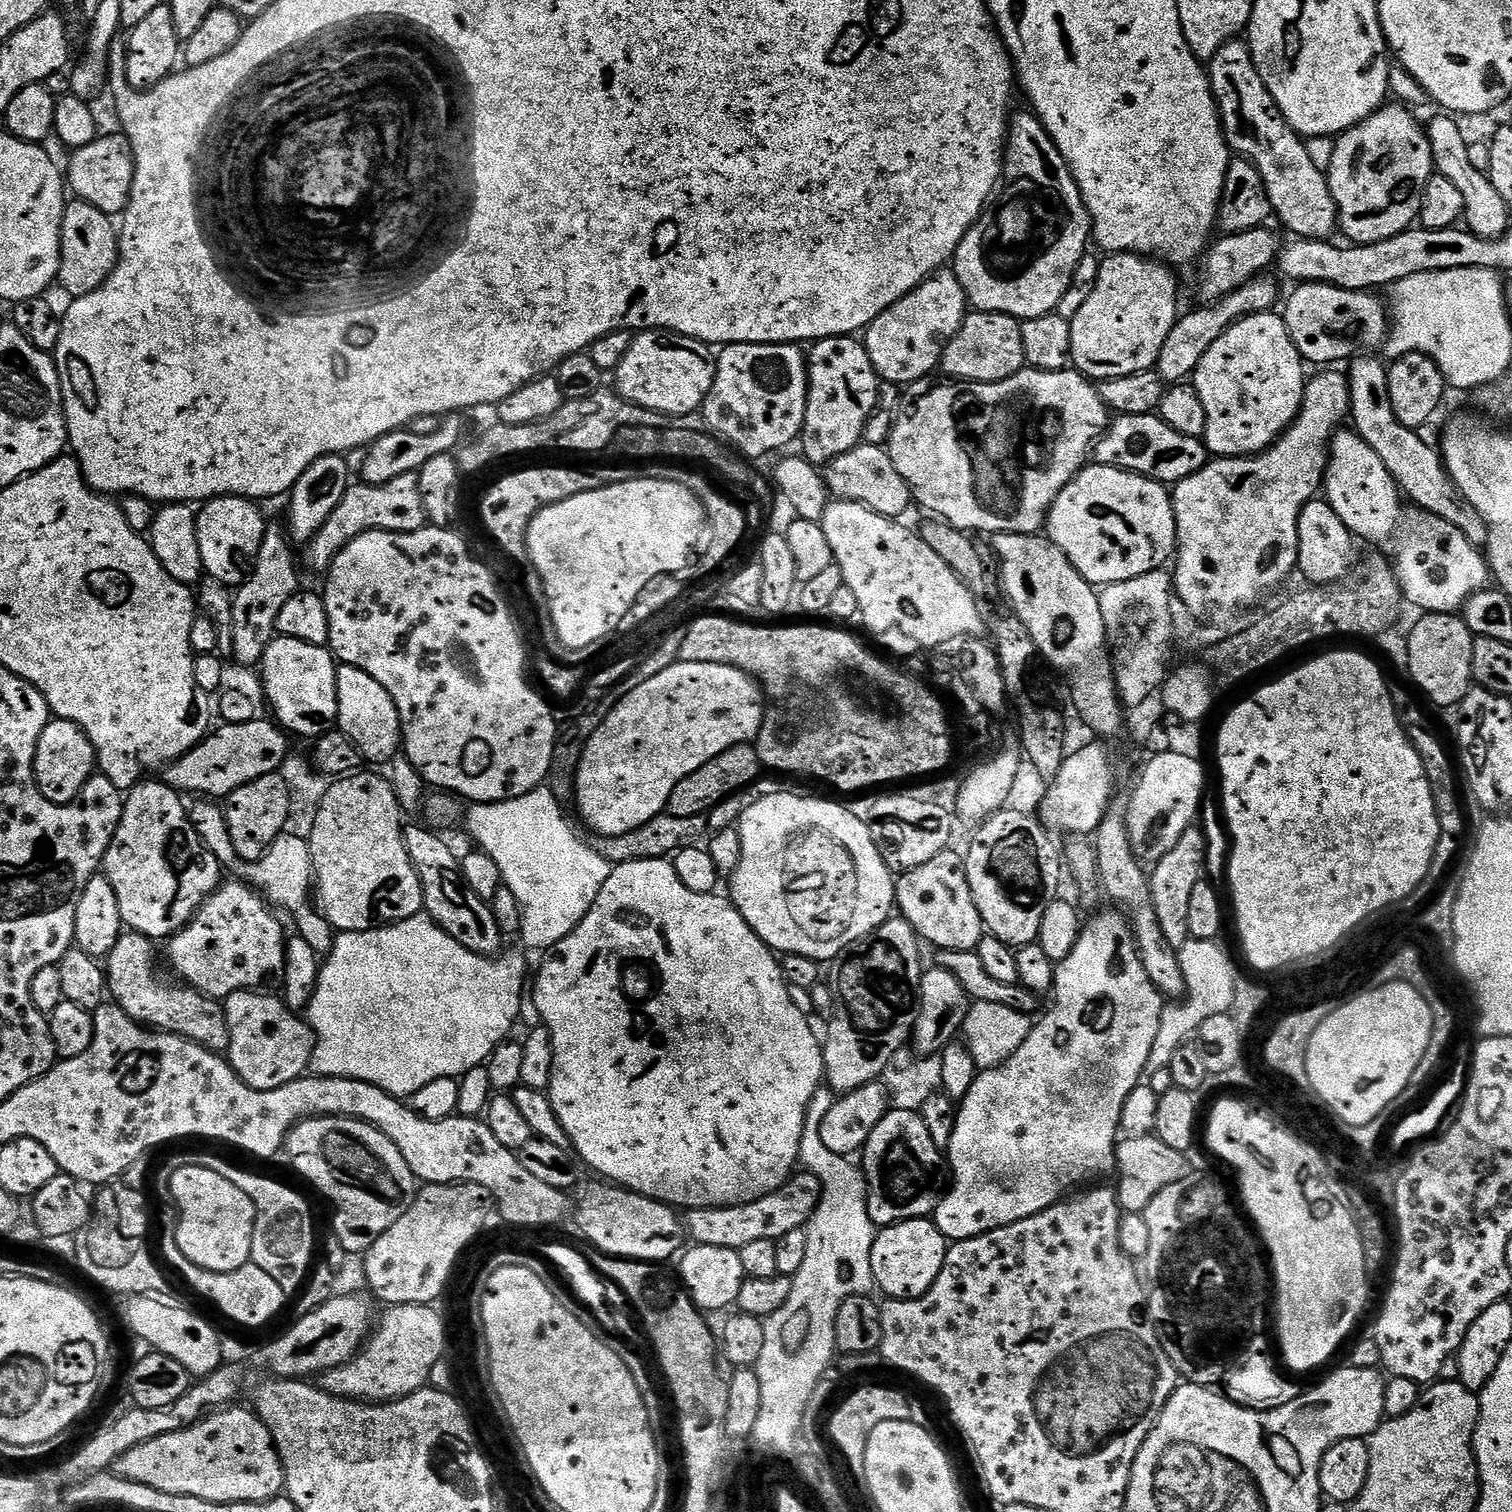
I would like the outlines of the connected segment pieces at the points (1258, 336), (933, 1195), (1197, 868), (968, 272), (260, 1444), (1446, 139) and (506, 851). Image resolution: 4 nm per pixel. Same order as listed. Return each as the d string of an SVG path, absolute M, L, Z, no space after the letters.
M1271 310L1232 323L1203 354L1190 377L1190 383L1198 390L1198 398L1202 398L1206 410L1206 430L1202 439L1208 445L1209 453L1216 458L1243 458L1267 452L1300 414L1306 383L1304 368L1306 361L1290 338L1283 315Z
M892 1108L874 1127L862 1149L862 1171L868 1182L868 1213L877 1226L931 1217L946 1188L946 1156L930 1138L919 1111Z
M1193 826L1178 838L1178 843L1170 854L1166 854L1154 865L1150 872L1152 893L1154 894L1154 910L1158 910L1158 926L1162 926L1162 934L1170 941L1170 946L1180 949L1188 939L1190 926L1190 893L1200 880L1205 879L1204 859L1208 856L1208 844L1199 832L1199 827Z
M1025 110L1017 116L1015 113L1011 117L1002 176L1006 183L999 189L990 210L976 221L976 225L964 235L958 246L954 257L956 277L958 282L962 282L969 305L975 311L1001 312L1021 322L1039 316L1051 316L1058 302L1062 302L1062 294L1070 290L1070 282L1081 258L1089 251L1092 216L1058 146L1054 146L1050 134L1031 111Z
M236 1407L221 1408L219 1412L213 1412L211 1416L199 1420L186 1430L178 1430L174 1434L166 1434L150 1442L142 1442L142 1446L134 1446L134 1450L130 1450L121 1460L116 1461L116 1475L134 1482L142 1482L142 1486L154 1486L154 1490L162 1490L166 1494L190 1494L190 1498L202 1498L206 1502L219 1504L276 1499L285 1491L285 1487L284 1467L274 1446L274 1438L267 1426L256 1417L255 1411L247 1407Z
M1440 114L1432 125L1430 123L1427 125L1426 131L1428 140L1432 143L1432 162L1435 171L1450 178L1450 182L1454 182L1454 186L1458 186L1458 191L1464 196L1462 220L1467 231L1480 236L1483 240L1499 240L1510 228L1508 224L1510 214L1506 210L1506 202L1502 202L1498 190L1494 190L1487 172L1477 170L1470 163L1470 150L1462 138L1457 119L1448 114Z
M541 786L530 790L526 794L522 794L518 798L510 798L509 800L499 800L493 804L472 804L466 812L466 824L468 822L468 832L476 839L475 847L481 852L496 857L498 862L498 870L500 878L505 889L512 891L512 896L518 903L524 907L524 940L532 948L544 948L543 950L551 950L555 948L556 943L562 938L566 938L566 934L570 934L578 926L578 922L582 922L582 918L586 918L586 914L590 910L590 906L594 906L594 898L598 898L598 890L602 890L604 885L602 879L601 865L605 863L601 854L593 852L591 843L587 839L583 840L578 833L572 829L570 821L564 817L565 810L562 804L556 800L554 794L547 786Z

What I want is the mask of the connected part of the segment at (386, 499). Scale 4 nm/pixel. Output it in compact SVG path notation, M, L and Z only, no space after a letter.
M417 473L402 474L394 482L374 486L363 482L353 483L346 490L342 502L334 509L334 514L326 520L326 526L318 532L307 547L308 564L320 574L327 573L332 567L332 560L354 538L367 532L417 532L428 524L426 502L422 500L420 478Z

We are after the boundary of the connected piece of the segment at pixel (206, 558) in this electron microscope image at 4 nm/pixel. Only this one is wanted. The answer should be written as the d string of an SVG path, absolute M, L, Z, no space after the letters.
M219 496L207 501L201 508L196 512L196 522L204 572L211 579L229 586L243 584L251 574L262 546L266 519L260 513L261 505L257 501L247 500L245 496Z

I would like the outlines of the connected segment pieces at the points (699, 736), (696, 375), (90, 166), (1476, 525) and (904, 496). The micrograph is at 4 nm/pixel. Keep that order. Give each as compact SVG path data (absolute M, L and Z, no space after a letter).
M681 659L662 674L642 682L642 686L634 686L594 731L576 768L574 805L597 836L620 836L647 829L644 827L667 809L674 788L684 778L718 758L718 754L739 744L752 744L764 725L765 711L764 689L741 668Z
M663 330L642 332L633 335L629 353L616 368L614 388L624 399L667 416L699 412L710 386L714 386L716 358L717 353L709 345L689 336Z
M123 134L97 136L90 146L82 146L71 153L72 161L66 164L66 184L77 197L101 208L109 214L123 213L128 207L135 178L136 162L132 157L132 146Z
M1375 355L1358 356L1347 365L1346 375L1350 386L1350 424L1360 437L1386 462L1386 470L1396 479L1401 491L1413 505L1423 508L1436 517L1446 519L1451 525L1458 526L1466 534L1469 542L1482 548L1487 545L1488 531L1476 508L1454 502L1458 493L1447 468L1442 463L1442 456L1420 437L1419 431L1402 426L1394 406L1390 406L1388 397L1388 368Z
M861 442L854 450L830 461L822 473L824 481L828 483L829 493L836 500L849 500L893 518L903 517L903 512L908 507L913 507L912 491L906 478L898 474L887 447L879 443Z

